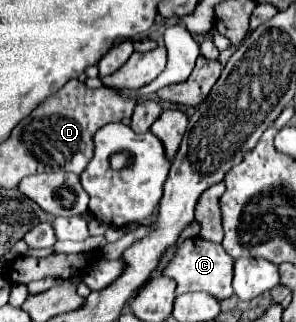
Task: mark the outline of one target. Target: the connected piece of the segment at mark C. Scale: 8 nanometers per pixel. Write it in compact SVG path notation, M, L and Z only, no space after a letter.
M189 238L181 250L177 250L177 258L173 258L173 266L165 270L165 276L177 282L177 294L185 292L207 292L217 300L225 300L233 296L231 278L233 278L233 258L223 250L221 244L207 242L203 238Z

